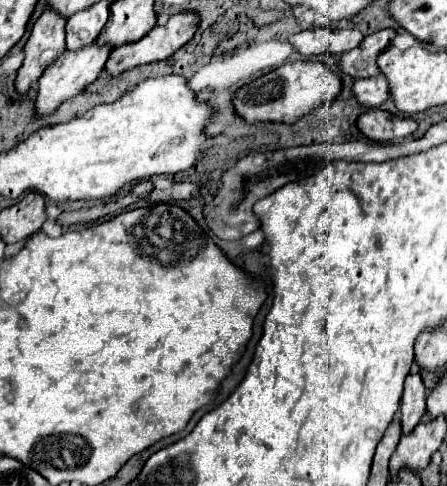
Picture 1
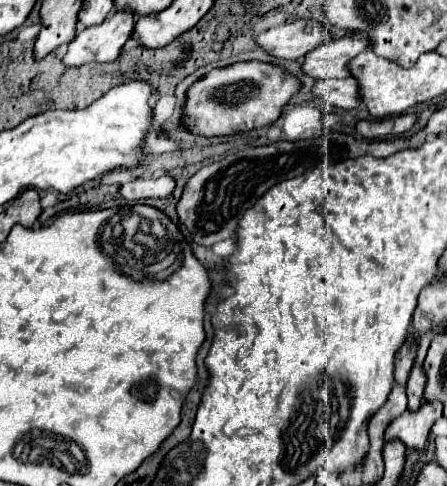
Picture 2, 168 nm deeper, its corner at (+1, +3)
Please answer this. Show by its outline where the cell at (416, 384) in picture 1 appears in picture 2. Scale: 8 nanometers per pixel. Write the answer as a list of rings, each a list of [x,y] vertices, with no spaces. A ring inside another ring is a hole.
[[[412,367],[410,377],[408,377],[408,385],[406,385],[406,395],[408,395],[408,409],[416,411],[422,405],[422,393],[424,393],[424,385],[426,385],[426,375],[422,371],[422,367]]]

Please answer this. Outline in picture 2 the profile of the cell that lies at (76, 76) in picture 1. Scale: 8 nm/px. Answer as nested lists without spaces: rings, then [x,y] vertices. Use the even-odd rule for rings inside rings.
[[[116,9],[102,25],[86,27],[70,41],[64,55],[68,67],[80,67],[84,63],[112,63],[120,57],[120,51],[134,31],[136,13],[130,9]]]

